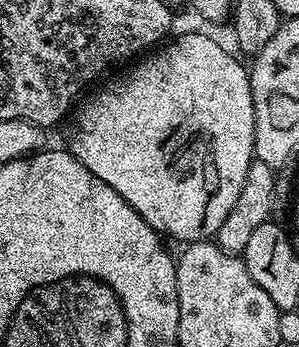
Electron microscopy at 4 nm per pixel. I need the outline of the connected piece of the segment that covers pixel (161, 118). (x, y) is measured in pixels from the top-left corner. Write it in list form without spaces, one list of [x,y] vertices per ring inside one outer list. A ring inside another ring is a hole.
[[[195,31],[189,32],[188,35],[177,35],[154,53],[140,58],[134,64],[136,67],[132,71],[127,71],[120,79],[105,84],[79,112],[78,110],[74,112],[75,124],[71,127],[69,150],[73,158],[81,161],[81,165],[85,165],[89,173],[93,173],[93,177],[101,177],[101,181],[105,181],[109,189],[125,197],[125,201],[129,201],[129,205],[133,205],[133,209],[137,209],[137,213],[141,213],[144,221],[153,230],[159,232],[160,236],[168,240],[169,238],[180,239],[180,244],[186,245],[215,236],[221,229],[221,221],[225,221],[233,205],[237,205],[237,197],[241,197],[241,185],[245,185],[245,177],[255,159],[255,110],[253,109],[251,77],[244,64],[242,67],[217,40],[210,39],[207,35],[198,35]]]

